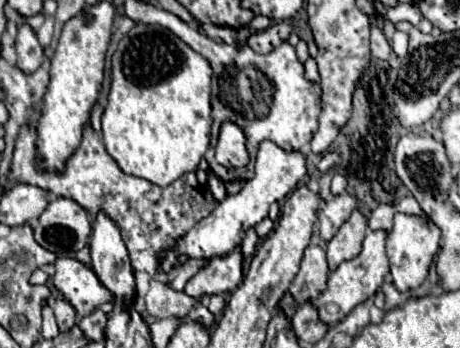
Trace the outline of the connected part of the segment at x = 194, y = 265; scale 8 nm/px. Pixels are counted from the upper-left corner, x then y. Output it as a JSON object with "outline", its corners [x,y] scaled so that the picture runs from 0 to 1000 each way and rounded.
{"outline":[[[393,739],[389,761],[380,773],[372,773],[372,784],[363,790],[363,813],[372,830],[380,836],[398,836],[402,813],[437,773],[446,767],[450,750],[446,744],[407,744],[407,739]]]}

